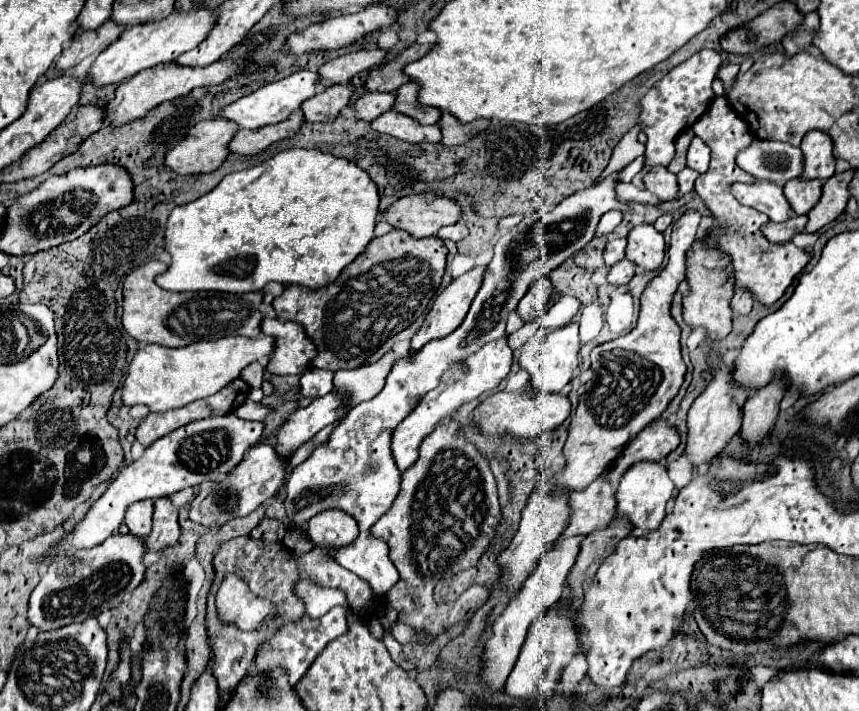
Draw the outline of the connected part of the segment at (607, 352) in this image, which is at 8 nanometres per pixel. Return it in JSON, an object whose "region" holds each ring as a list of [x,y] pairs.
{"region":[[[686,209],[672,225],[672,239],[668,249],[668,265],[660,271],[642,293],[642,309],[636,329],[630,333],[602,343],[592,349],[594,377],[584,385],[576,413],[570,421],[568,441],[564,445],[566,467],[554,483],[556,495],[582,491],[596,477],[600,477],[624,451],[624,447],[676,397],[686,365],[680,357],[680,327],[670,317],[670,301],[678,283],[686,277],[686,253],[698,237],[700,211]]]}

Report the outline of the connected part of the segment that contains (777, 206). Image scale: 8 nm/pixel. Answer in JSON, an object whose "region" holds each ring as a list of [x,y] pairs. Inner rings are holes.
{"region":[[[756,181],[756,183],[732,183],[730,193],[738,199],[738,203],[754,207],[770,217],[774,223],[784,223],[792,217],[792,207],[782,193],[782,187],[770,181]]]}

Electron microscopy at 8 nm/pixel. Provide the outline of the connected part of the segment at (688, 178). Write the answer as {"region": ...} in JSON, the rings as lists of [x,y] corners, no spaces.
{"region":[[[690,167],[682,169],[682,171],[678,173],[678,185],[680,185],[680,191],[678,191],[676,197],[682,197],[684,193],[688,193],[688,191],[694,187],[694,181],[696,181],[698,175],[700,175],[700,173],[694,171],[694,169],[690,169]]]}

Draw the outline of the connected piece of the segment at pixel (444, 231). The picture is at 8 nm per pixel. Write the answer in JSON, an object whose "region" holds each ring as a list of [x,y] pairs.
{"region":[[[462,221],[454,223],[454,225],[448,225],[448,227],[442,227],[438,233],[436,233],[440,239],[452,239],[452,241],[460,241],[468,235],[468,229]]]}

